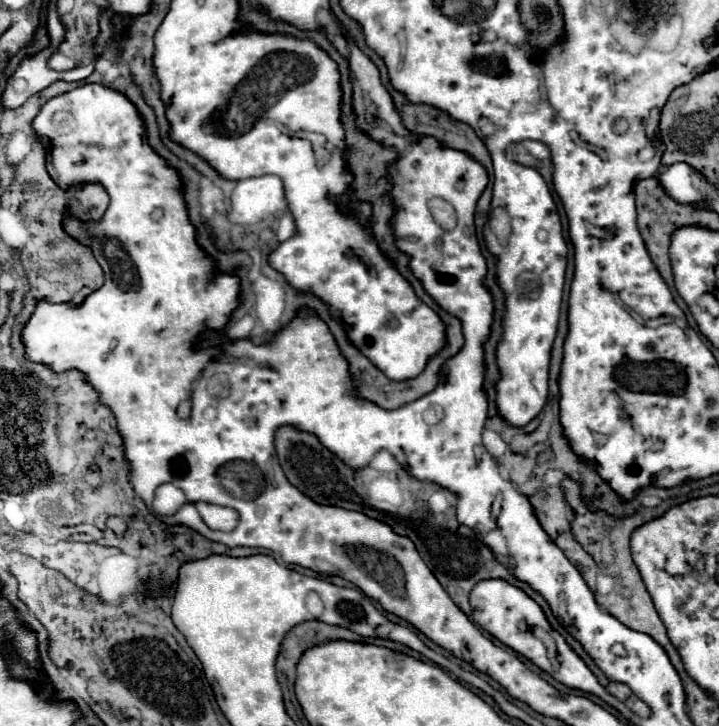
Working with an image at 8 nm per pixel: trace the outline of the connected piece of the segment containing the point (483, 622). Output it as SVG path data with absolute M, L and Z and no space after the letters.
M483 579L471 591L471 609L473 609L471 617L475 623L479 623L487 633L491 633L503 645L511 647L519 655L533 661L539 669L549 673L559 683L597 695L617 710L618 705L625 705L597 681L591 669L585 665L585 661L567 645L563 635L551 627L551 623L545 617L545 611L523 589L511 585L505 579Z

